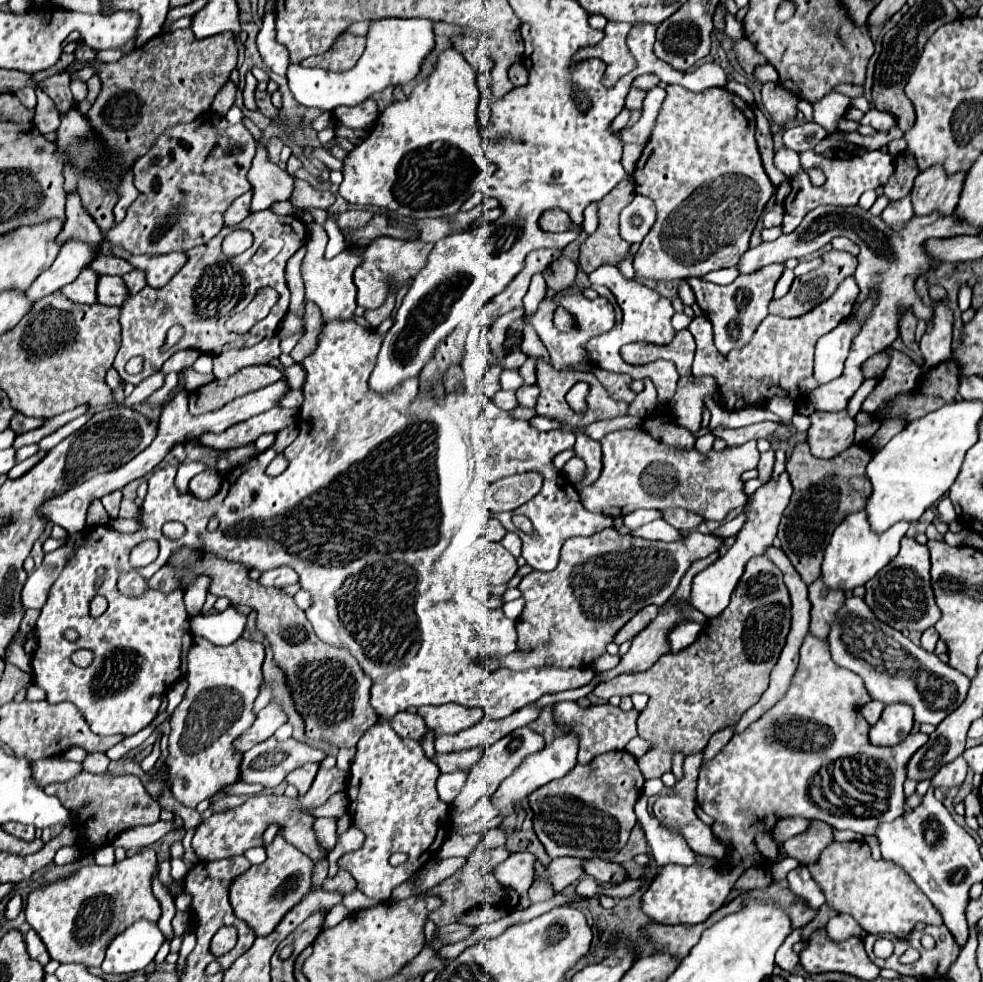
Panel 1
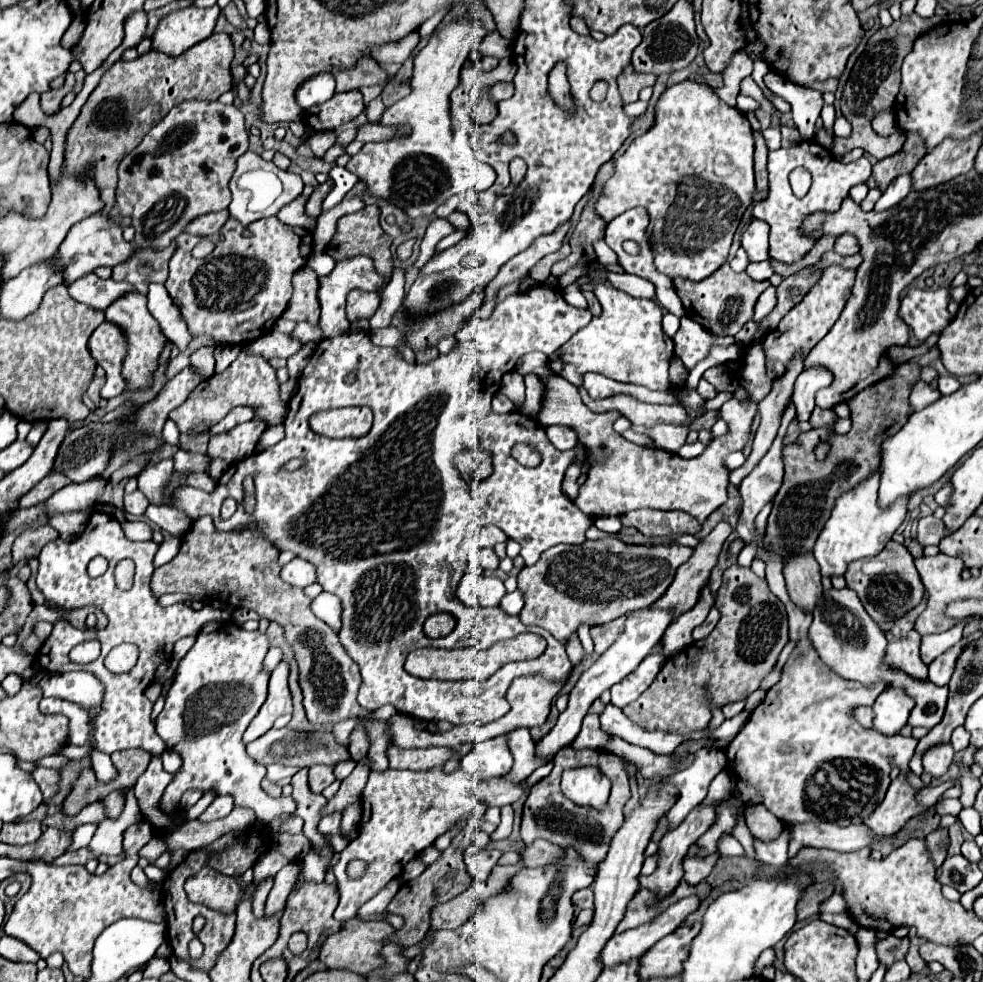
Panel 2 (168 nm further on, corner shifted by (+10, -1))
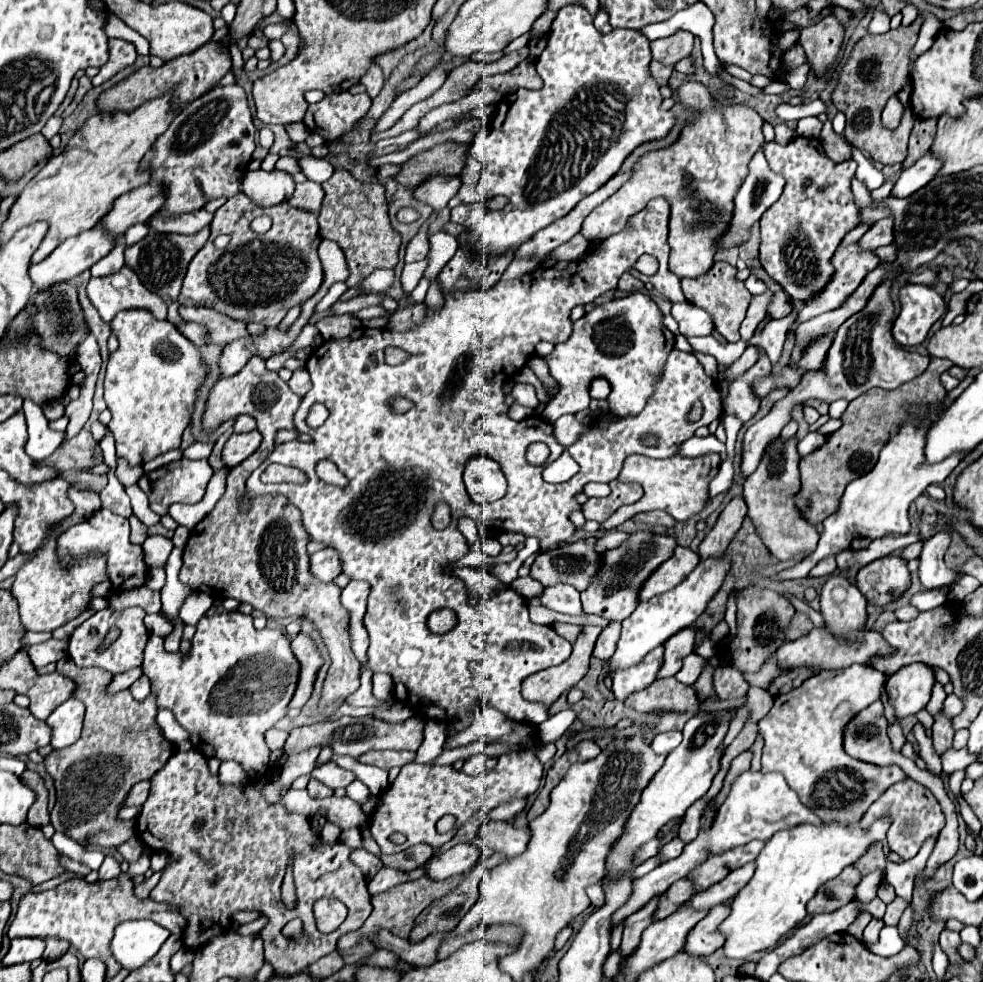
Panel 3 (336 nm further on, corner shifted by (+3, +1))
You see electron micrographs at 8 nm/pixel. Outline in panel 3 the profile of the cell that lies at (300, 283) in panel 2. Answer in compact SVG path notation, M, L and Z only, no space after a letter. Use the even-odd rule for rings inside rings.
M343 314L343 316L325 316L321 318L315 328L323 334L325 340L335 340L335 338L345 338L349 336L355 328L361 326L361 320L355 318L353 314Z

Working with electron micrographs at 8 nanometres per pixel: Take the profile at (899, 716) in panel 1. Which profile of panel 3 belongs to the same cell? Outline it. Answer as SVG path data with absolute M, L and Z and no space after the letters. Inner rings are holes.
M909 664L889 676L885 690L897 718L913 716L923 710L931 698L935 678L927 664Z

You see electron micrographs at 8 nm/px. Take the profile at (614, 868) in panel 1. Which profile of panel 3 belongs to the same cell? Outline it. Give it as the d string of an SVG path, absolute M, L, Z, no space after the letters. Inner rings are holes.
M487 820L479 828L479 838L483 844L495 852L503 852L509 858L515 858L527 850L529 844L529 832L515 830L509 822Z

